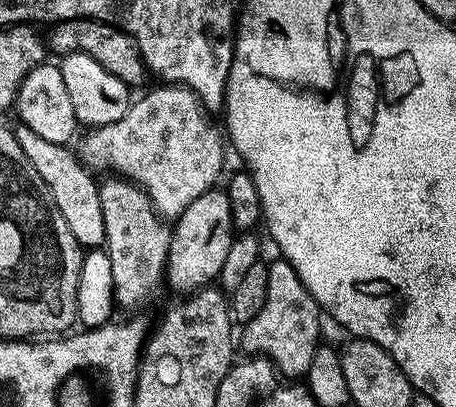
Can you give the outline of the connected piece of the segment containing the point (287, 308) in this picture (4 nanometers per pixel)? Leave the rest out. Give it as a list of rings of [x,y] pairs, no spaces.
[[[277,260],[269,262],[268,299],[264,299],[260,315],[241,326],[240,345],[247,349],[247,354],[264,357],[272,362],[279,374],[298,379],[308,371],[312,355],[319,347],[318,336],[322,333],[323,314],[308,287],[304,287],[300,275],[296,275],[286,260]]]

